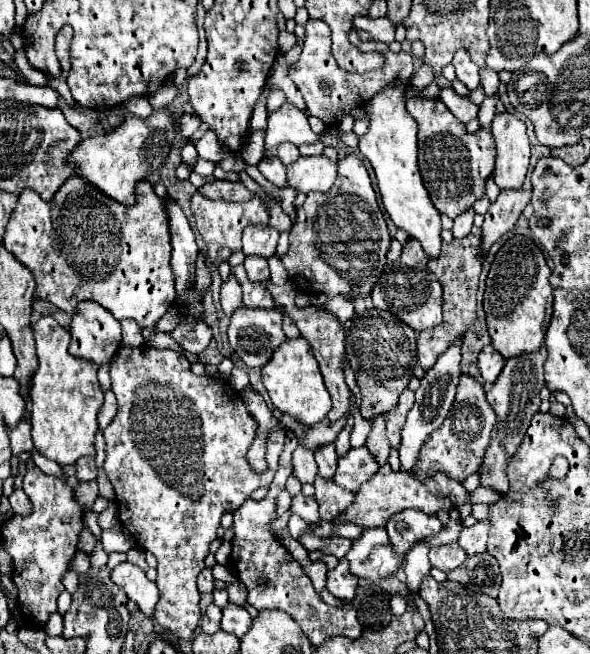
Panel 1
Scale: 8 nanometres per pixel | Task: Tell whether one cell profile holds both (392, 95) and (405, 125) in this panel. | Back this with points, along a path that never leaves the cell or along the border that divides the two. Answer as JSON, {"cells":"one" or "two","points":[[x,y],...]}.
{"cells":"one","points":[[399,111]]}

